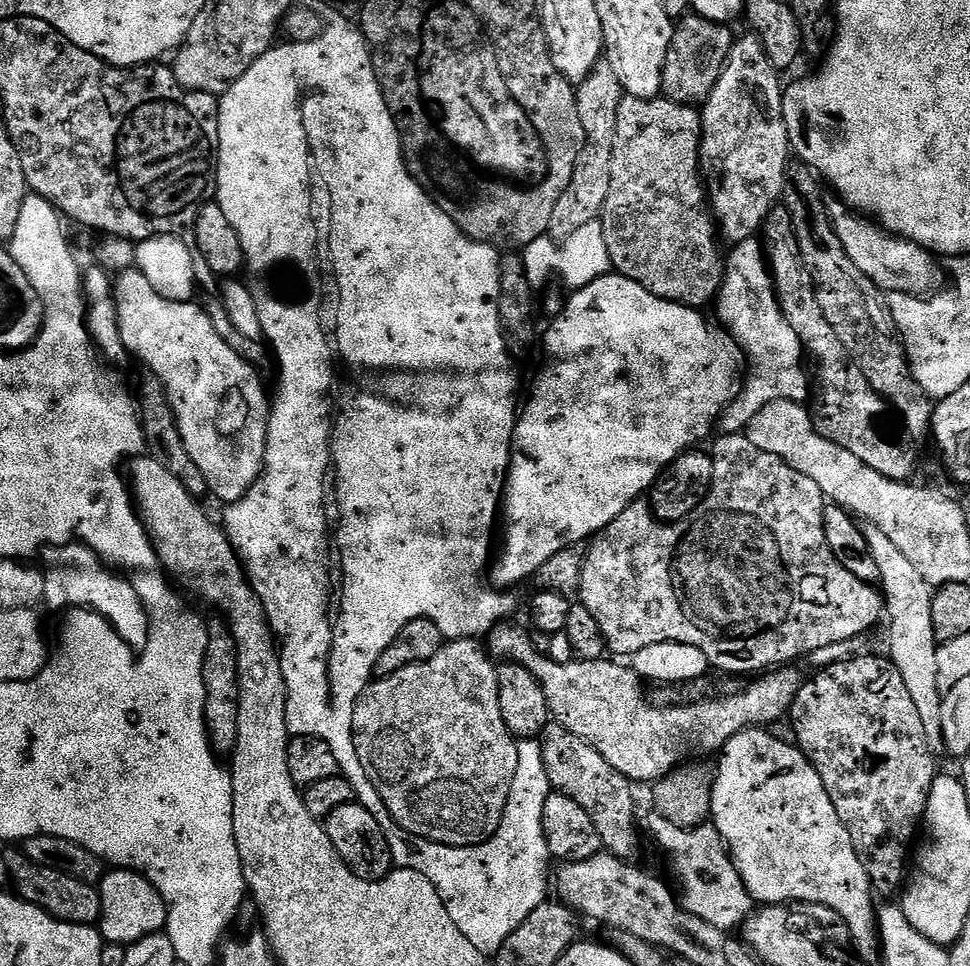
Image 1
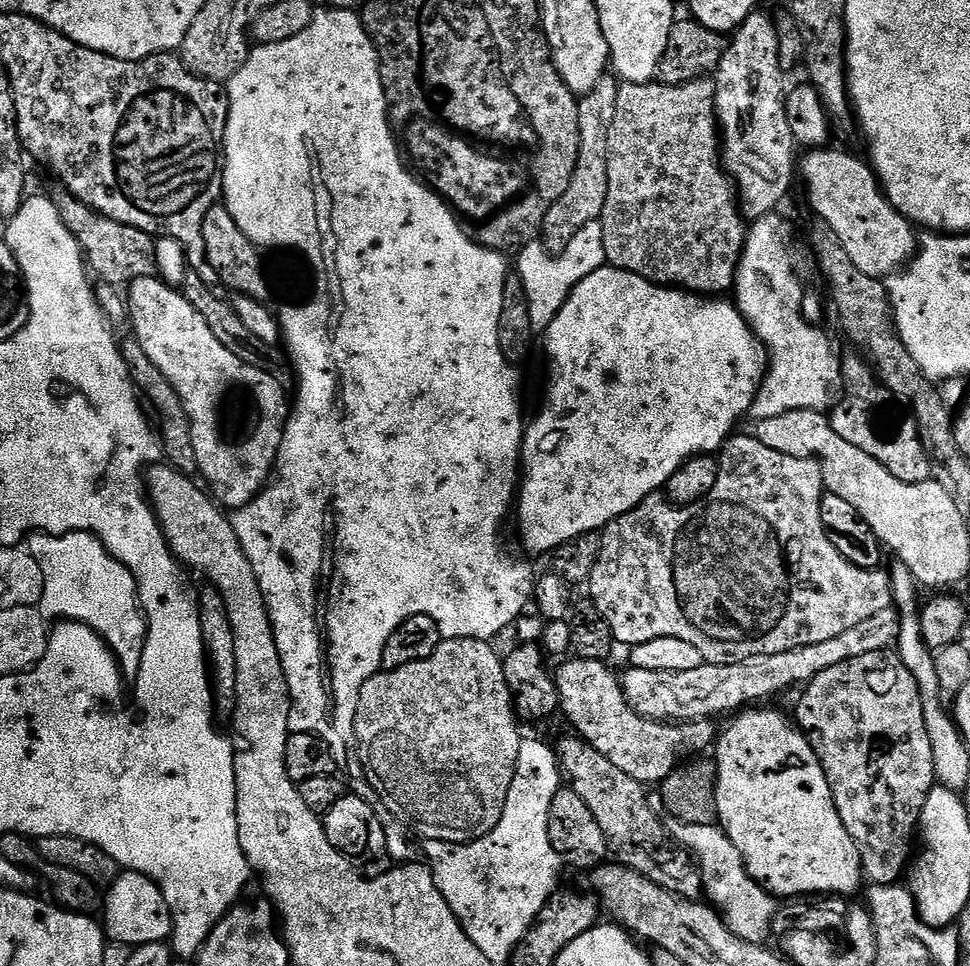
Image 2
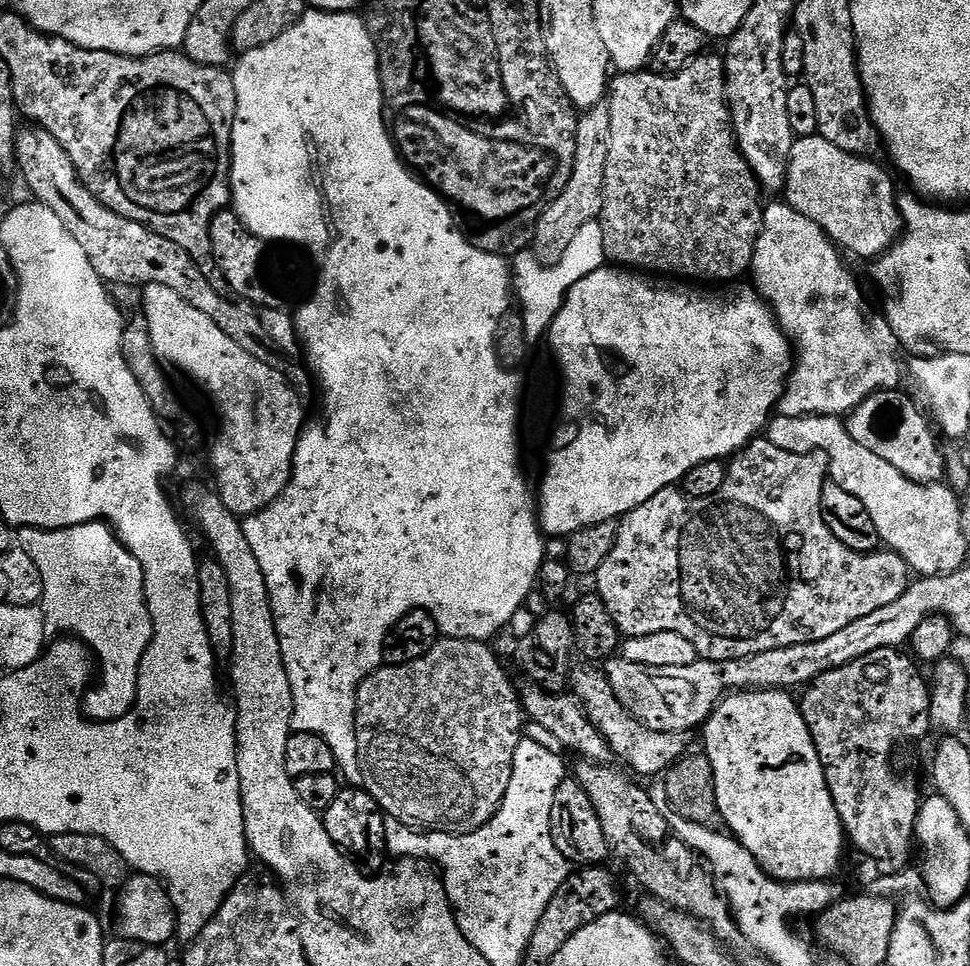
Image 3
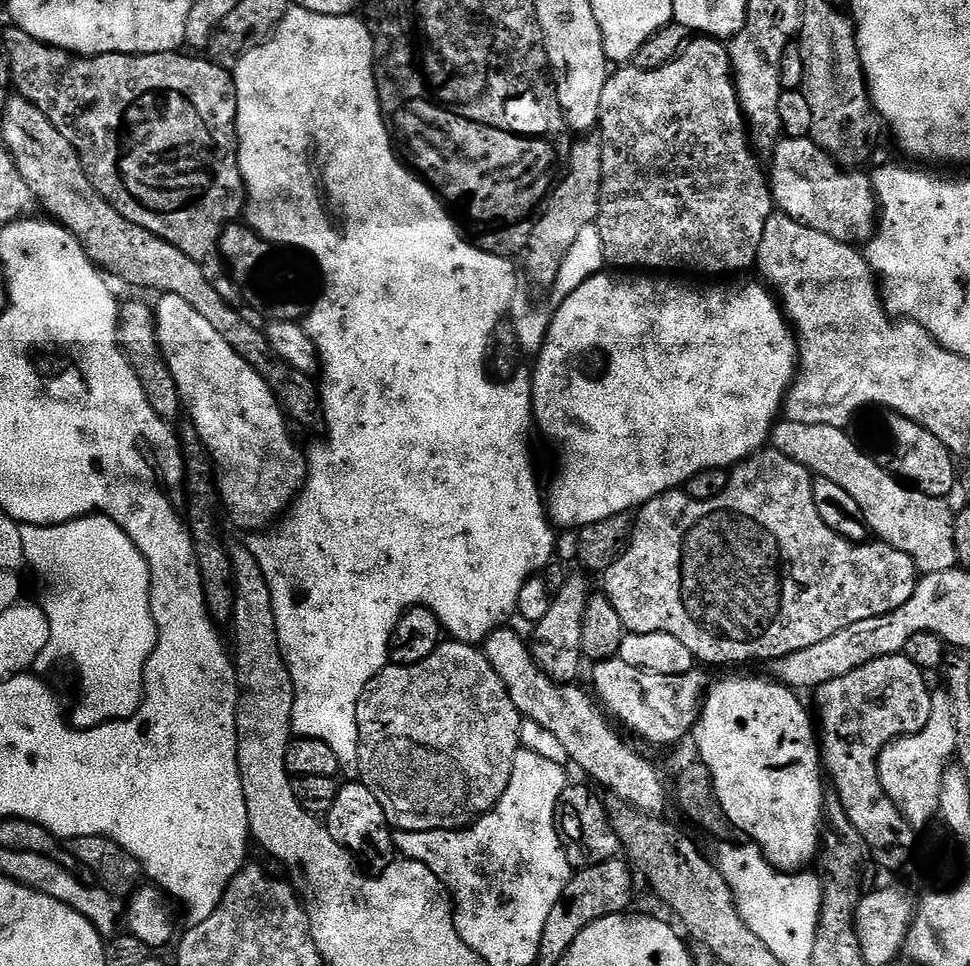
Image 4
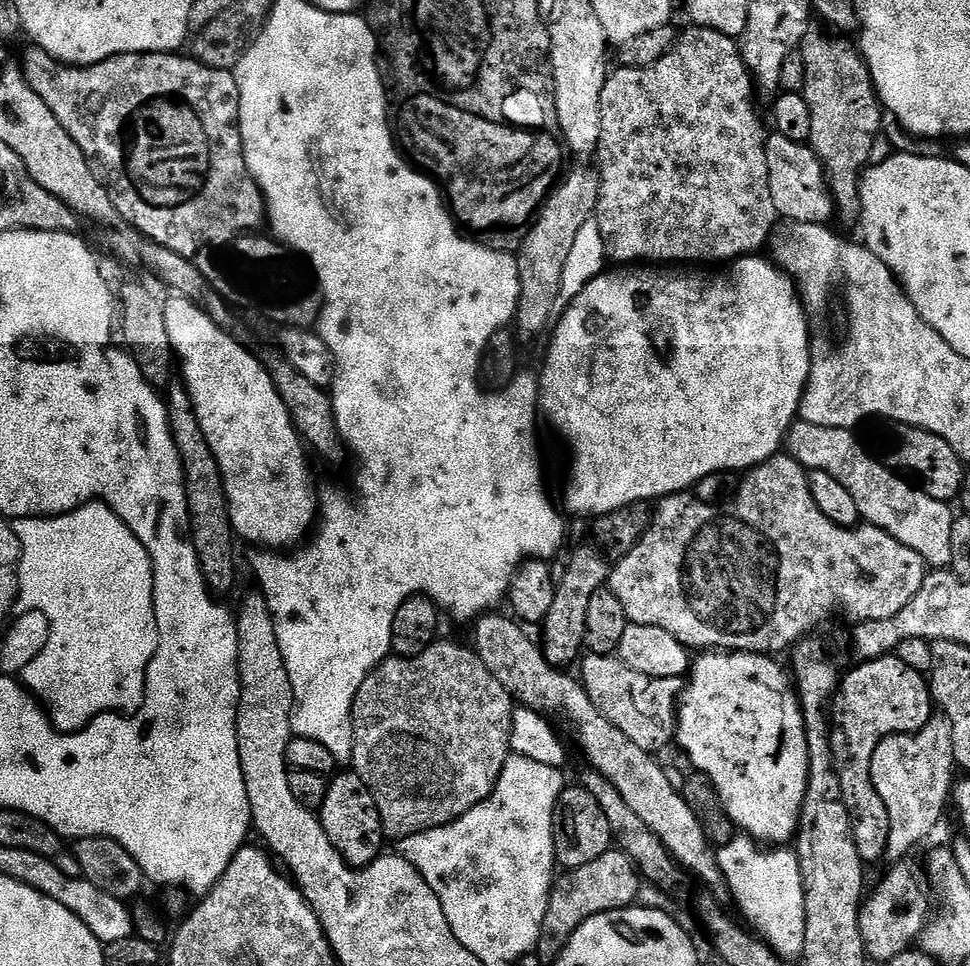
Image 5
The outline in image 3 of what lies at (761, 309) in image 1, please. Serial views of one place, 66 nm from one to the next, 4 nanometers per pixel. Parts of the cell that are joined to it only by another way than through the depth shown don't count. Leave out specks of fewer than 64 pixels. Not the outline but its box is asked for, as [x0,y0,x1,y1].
[750,202,900,418]

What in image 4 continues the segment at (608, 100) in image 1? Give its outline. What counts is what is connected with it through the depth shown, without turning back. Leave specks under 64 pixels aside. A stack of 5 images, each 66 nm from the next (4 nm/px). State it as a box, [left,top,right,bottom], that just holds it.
[522,134,602,290]

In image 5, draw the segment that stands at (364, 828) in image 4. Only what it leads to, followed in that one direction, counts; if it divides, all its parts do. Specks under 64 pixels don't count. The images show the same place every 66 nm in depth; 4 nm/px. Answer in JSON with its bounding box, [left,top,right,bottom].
[318,770,386,870]

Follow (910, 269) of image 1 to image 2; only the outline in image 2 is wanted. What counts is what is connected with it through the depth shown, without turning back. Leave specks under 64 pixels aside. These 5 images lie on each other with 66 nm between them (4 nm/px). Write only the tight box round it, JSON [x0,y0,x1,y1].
[798,146,918,280]

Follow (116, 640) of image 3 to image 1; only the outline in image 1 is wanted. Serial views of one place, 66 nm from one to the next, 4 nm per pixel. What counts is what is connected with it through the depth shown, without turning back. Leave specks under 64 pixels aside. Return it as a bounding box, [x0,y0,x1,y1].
[42,542,148,650]

